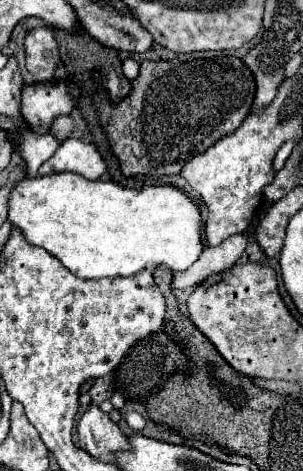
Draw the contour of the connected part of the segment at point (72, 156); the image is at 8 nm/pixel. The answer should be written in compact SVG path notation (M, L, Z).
M67 139L61 143L55 155L39 167L39 175L71 171L85 179L99 179L105 169L105 161L101 159L93 143L83 143L81 139Z

